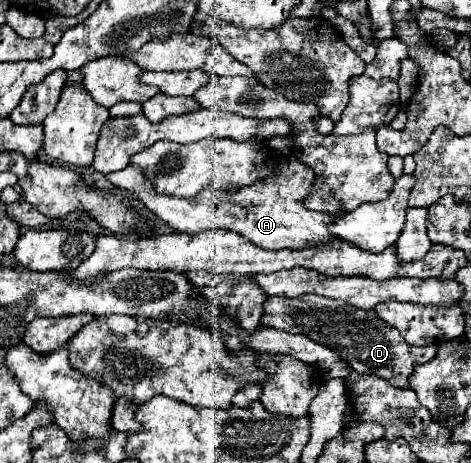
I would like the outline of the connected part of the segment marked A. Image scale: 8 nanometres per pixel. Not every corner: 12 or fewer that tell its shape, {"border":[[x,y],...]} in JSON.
{"border":[[293,154],[271,178],[189,200],[135,166],[109,174],[177,232],[233,230],[265,250],[339,238],[345,212],[305,208],[315,174]]}

